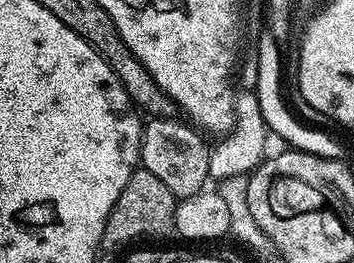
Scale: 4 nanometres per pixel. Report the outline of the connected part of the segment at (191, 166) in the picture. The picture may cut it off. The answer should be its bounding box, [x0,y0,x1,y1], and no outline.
[139,118,212,200]

